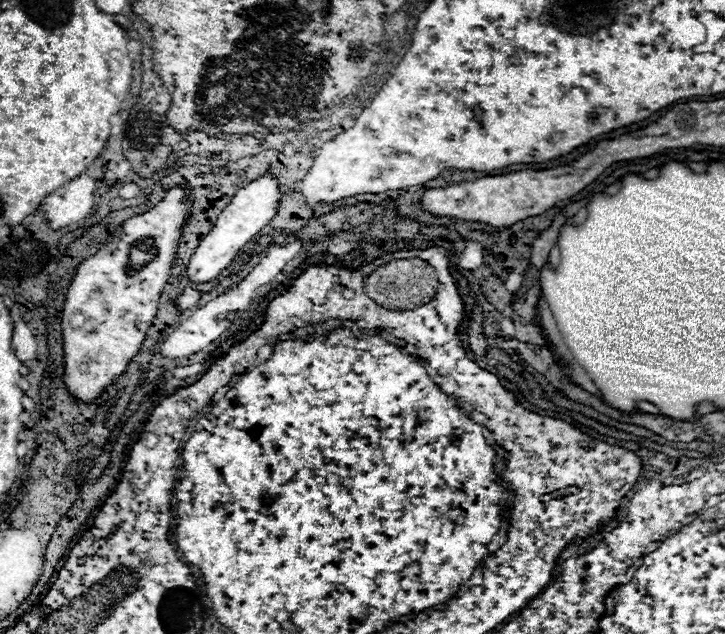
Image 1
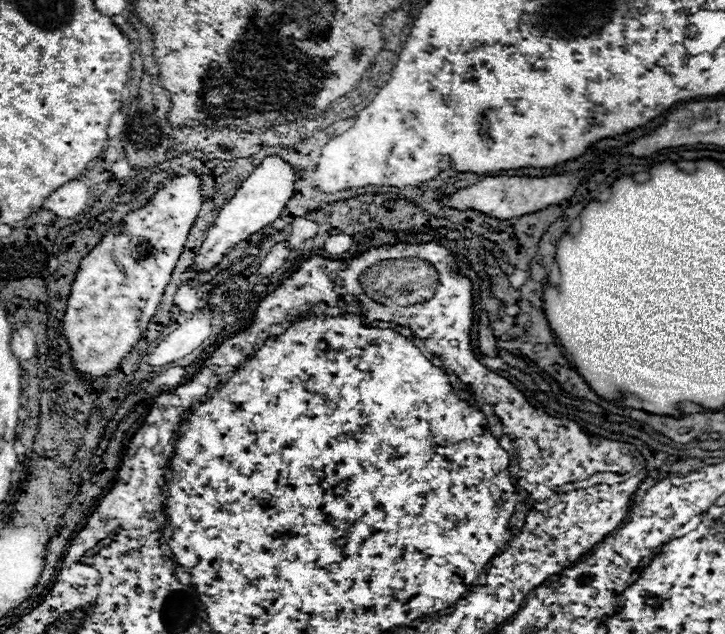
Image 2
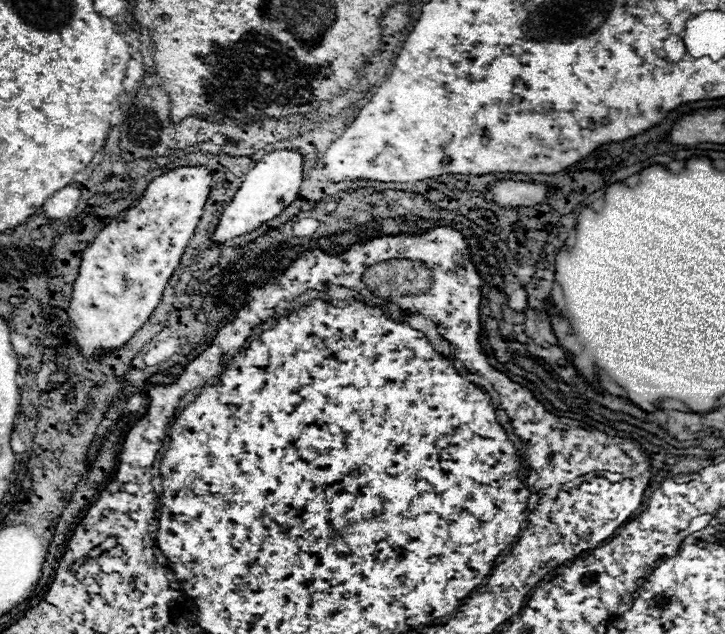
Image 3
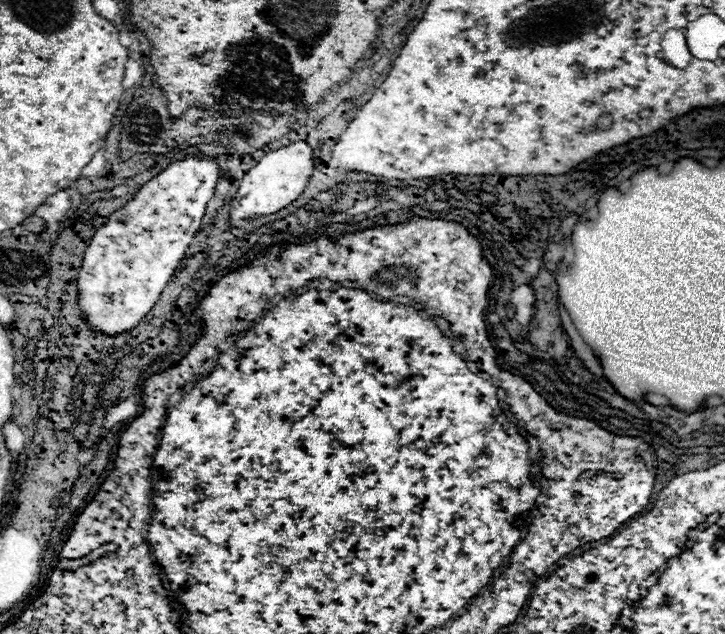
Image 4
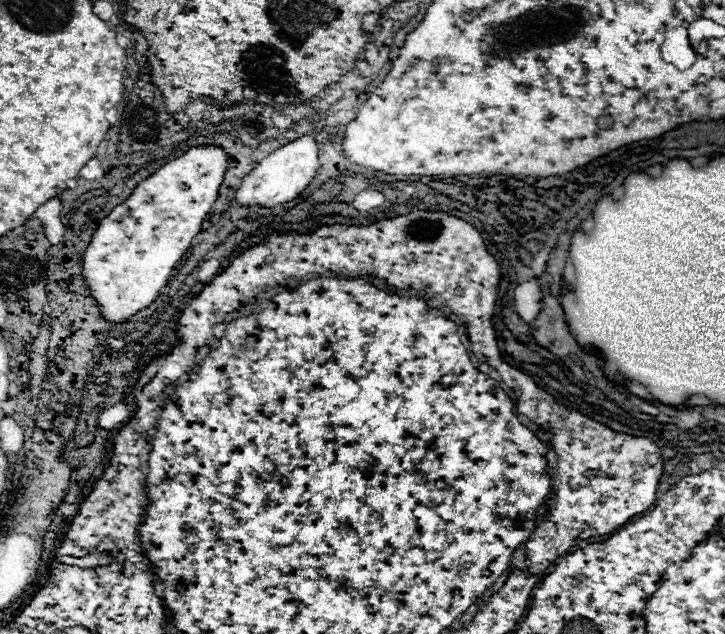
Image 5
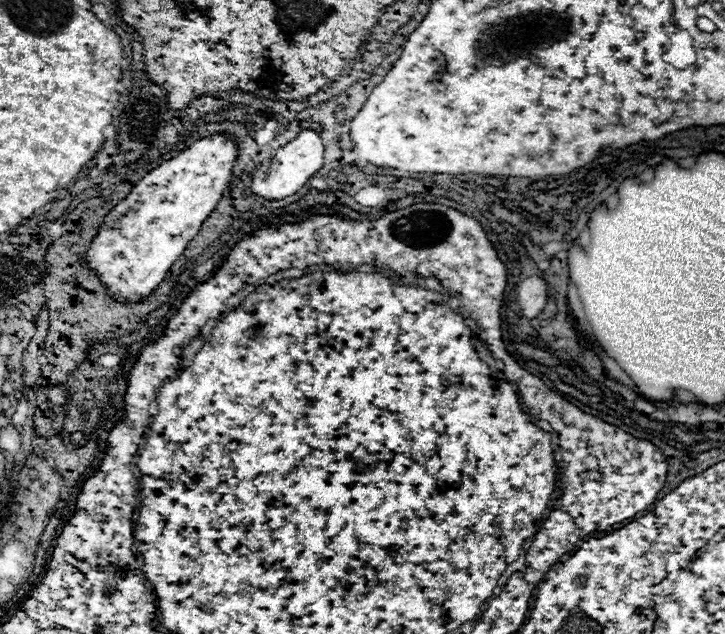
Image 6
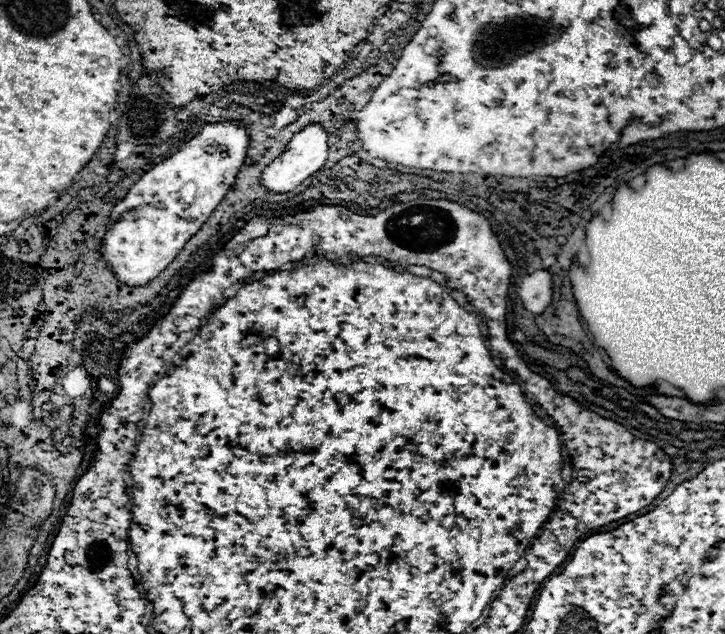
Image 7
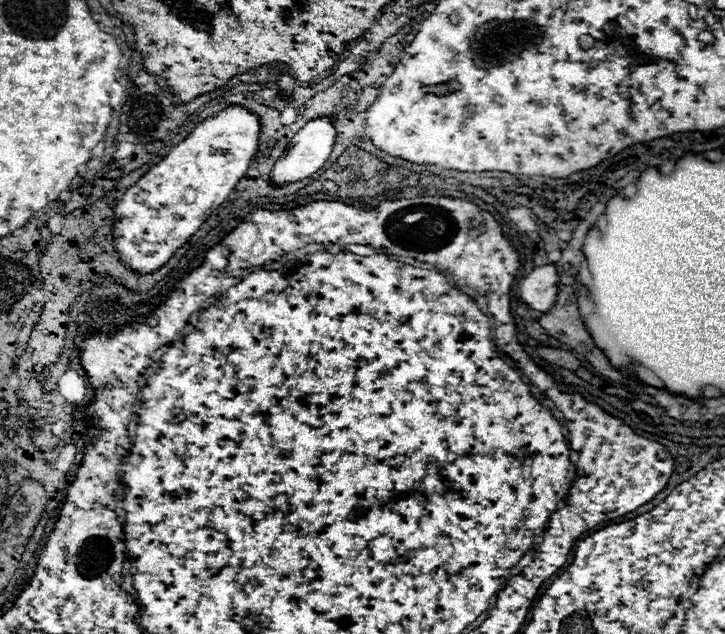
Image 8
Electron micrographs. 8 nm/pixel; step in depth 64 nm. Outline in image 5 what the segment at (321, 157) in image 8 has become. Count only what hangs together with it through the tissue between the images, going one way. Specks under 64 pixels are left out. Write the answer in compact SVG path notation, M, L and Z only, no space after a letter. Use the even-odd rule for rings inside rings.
M302 136L278 150L274 150L270 156L266 156L250 174L244 176L242 186L236 192L236 204L238 206L264 206L264 208L276 208L284 202L290 202L298 198L306 186L312 182L314 172L320 168L318 162L318 146L314 138Z

